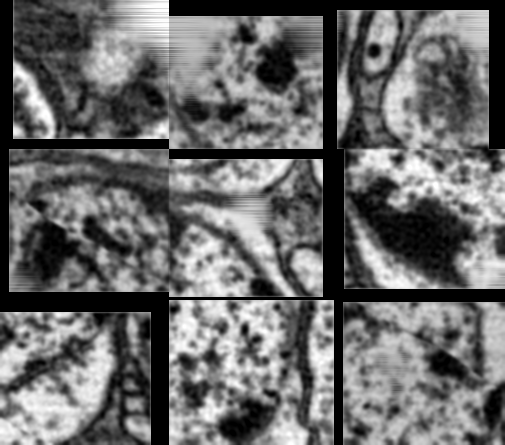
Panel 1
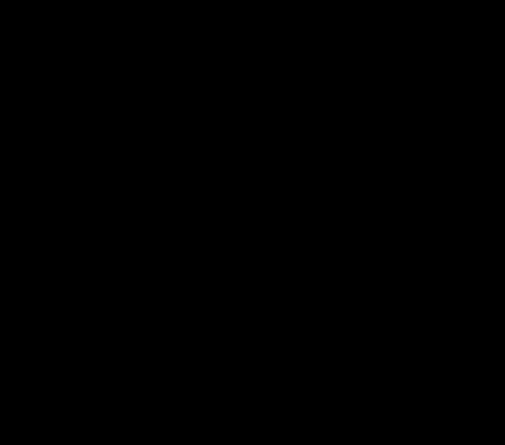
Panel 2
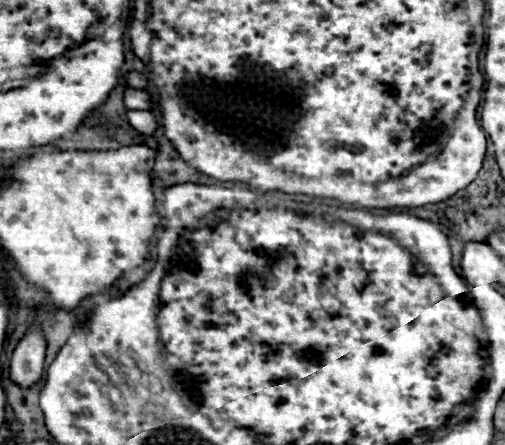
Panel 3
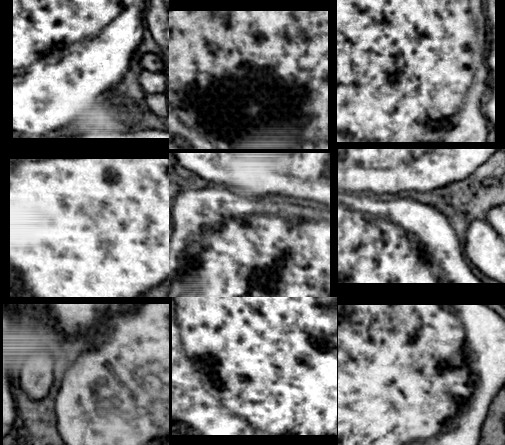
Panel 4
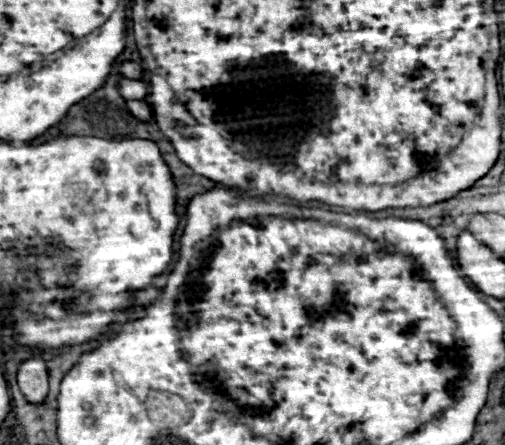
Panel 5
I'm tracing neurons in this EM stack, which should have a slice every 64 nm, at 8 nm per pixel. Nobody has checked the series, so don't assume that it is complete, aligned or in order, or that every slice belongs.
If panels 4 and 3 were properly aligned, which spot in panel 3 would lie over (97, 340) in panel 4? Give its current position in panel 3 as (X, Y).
(85, 337)

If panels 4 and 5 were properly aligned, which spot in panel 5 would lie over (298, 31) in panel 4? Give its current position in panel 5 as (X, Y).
(308, 20)

